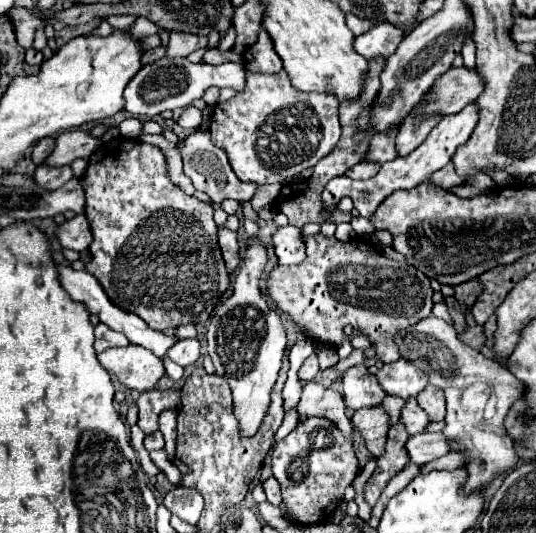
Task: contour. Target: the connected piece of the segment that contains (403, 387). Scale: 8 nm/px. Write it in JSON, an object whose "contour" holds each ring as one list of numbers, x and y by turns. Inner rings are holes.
{"contour":[[403,358,391,364,383,364,377,370,375,378,387,394,399,396,403,400,419,394,419,390,427,386,427,374,423,374,421,368,417,368,415,364]]}

